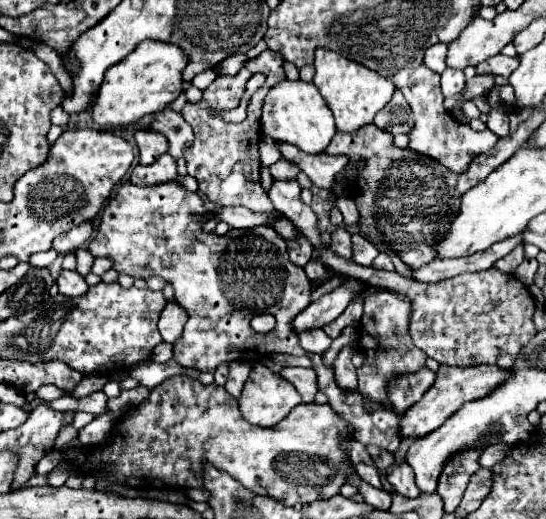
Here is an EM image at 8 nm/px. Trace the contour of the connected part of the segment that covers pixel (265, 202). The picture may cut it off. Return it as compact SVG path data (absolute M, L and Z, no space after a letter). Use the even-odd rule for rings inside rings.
M263 50L257 58L251 58L235 76L229 74L219 74L205 90L203 90L203 98L195 104L185 104L181 114L183 118L189 122L189 126L193 128L195 140L193 144L185 150L185 160L187 160L187 170L193 178L197 178L199 182L199 192L205 194L213 204L217 206L245 206L253 212L261 212L261 214L275 214L269 220L271 228L285 240L299 240L299 230L293 226L287 226L287 218L281 216L271 200L267 198L267 192L263 188L259 188L259 168L261 168L261 160L259 160L259 152L257 146L261 142L261 106L263 106L263 98L267 96L269 88L273 88L275 84L279 84L281 80L285 80L285 72L283 72L283 56L271 50ZM261 72L267 76L265 84L253 94L253 98L247 104L247 118L241 124L233 124L233 122L225 122L221 118L221 112L237 108L243 92L245 92L245 82L255 74Z

